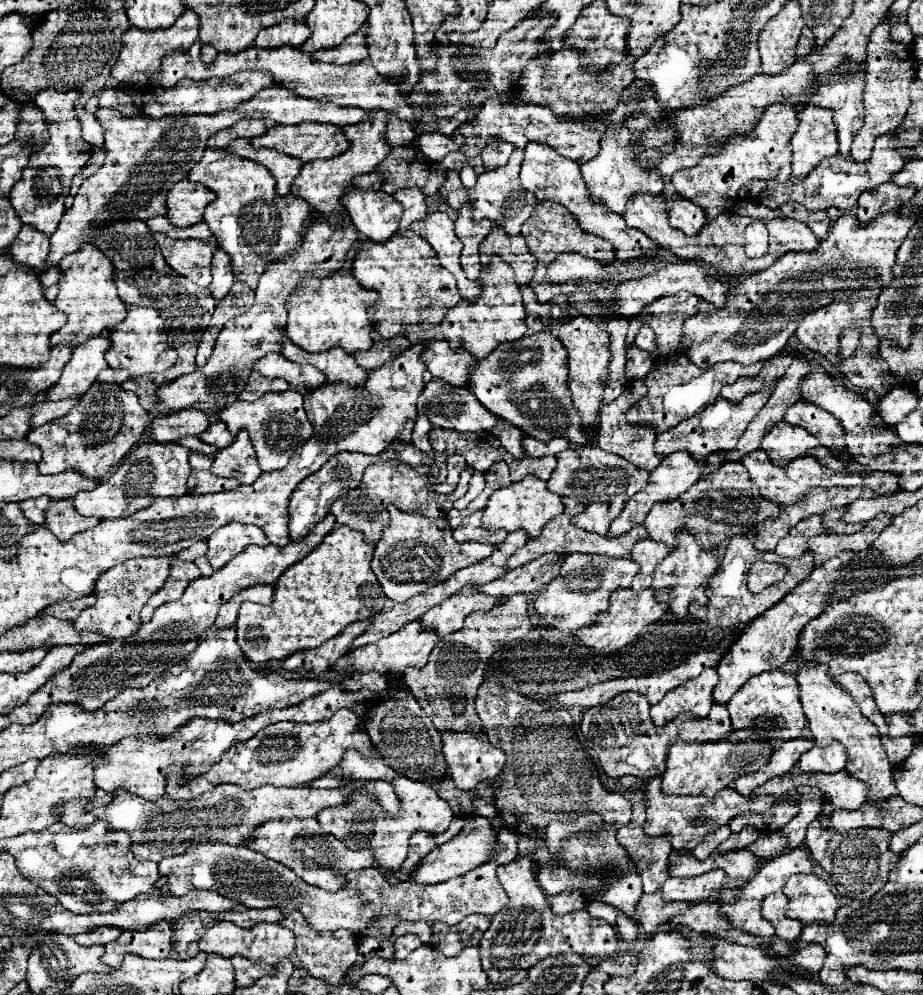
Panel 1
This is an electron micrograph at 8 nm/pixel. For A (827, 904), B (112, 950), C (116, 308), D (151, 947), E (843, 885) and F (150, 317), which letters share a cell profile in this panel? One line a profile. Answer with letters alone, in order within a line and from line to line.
A
B D
C
E
F

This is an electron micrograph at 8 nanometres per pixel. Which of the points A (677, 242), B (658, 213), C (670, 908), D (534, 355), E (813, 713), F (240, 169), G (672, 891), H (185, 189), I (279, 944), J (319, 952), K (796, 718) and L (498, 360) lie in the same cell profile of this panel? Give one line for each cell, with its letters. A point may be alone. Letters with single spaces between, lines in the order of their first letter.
A B
C
D L
E
F
G
H
I
J
K

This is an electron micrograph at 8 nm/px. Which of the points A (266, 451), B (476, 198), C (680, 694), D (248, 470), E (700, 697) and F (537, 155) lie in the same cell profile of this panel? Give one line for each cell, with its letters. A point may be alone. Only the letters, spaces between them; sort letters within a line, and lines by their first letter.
A
B
C E
D
F

